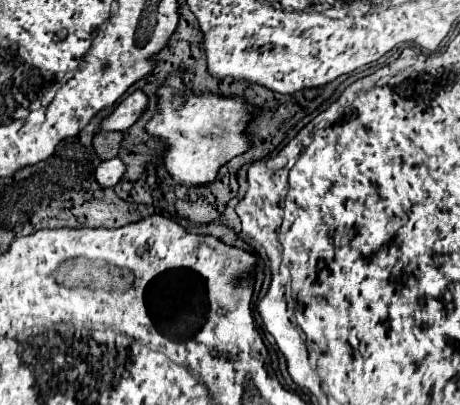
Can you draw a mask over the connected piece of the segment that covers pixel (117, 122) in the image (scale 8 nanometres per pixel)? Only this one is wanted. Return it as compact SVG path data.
M134 90L114 112L112 116L104 118L100 122L102 130L128 130L146 110L148 106L148 96L144 90Z

